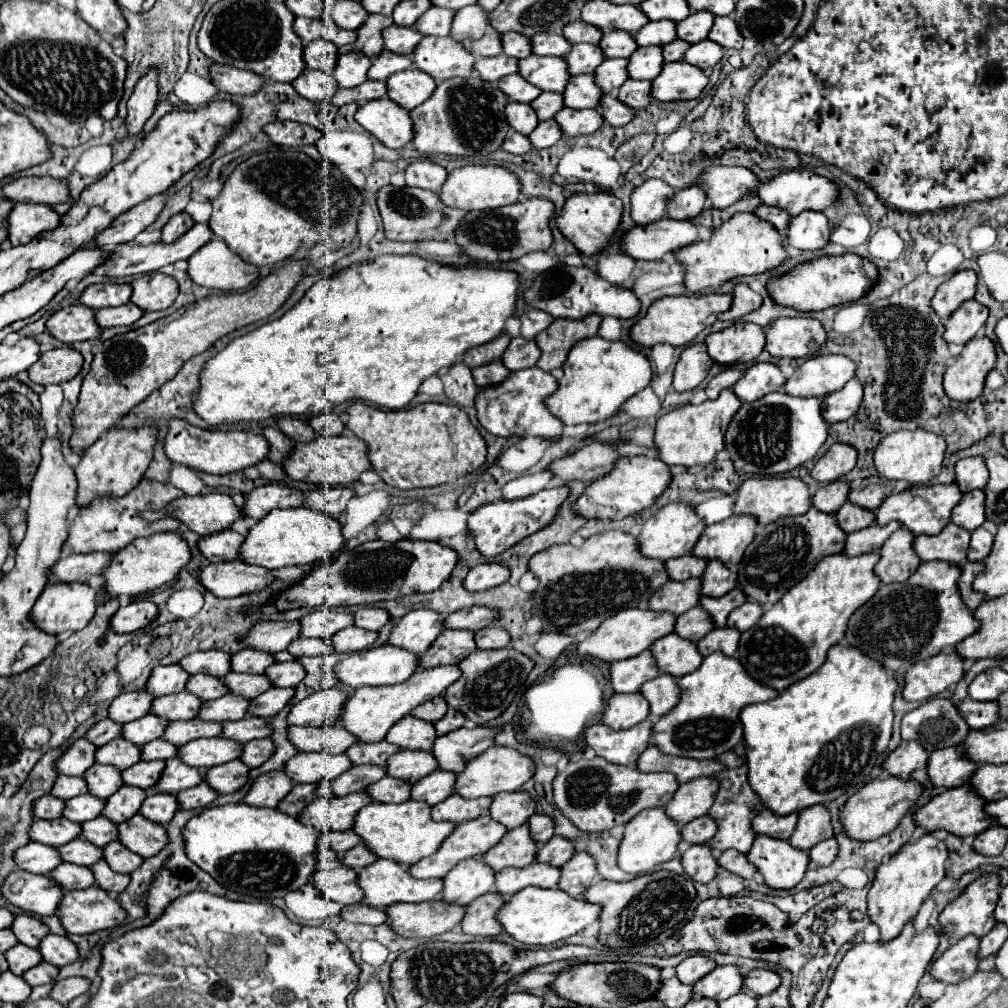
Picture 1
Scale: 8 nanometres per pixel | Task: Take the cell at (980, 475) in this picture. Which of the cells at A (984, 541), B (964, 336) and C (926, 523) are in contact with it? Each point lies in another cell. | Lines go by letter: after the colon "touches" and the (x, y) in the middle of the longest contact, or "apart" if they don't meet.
A: apart
B: apart
C: touches (958, 487)

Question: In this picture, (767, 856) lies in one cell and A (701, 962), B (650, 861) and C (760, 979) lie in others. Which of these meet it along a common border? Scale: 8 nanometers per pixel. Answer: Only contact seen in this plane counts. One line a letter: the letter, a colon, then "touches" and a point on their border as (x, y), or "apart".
A: apart
B: apart
C: apart

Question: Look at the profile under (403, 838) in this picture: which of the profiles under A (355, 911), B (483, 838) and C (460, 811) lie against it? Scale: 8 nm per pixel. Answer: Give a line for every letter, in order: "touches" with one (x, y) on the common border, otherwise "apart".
A: apart
B: touches (434, 850)
C: touches (439, 820)

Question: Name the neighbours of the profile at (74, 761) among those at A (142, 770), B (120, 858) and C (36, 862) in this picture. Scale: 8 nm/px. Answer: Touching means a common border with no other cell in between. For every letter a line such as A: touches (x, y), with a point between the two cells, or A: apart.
A: apart
B: apart
C: apart

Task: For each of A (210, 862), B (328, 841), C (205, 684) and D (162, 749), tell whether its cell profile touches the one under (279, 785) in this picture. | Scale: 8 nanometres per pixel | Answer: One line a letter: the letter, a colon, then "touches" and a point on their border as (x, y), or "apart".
A: touches (258, 806)
B: apart
C: apart
D: apart

